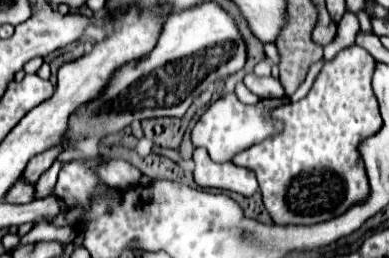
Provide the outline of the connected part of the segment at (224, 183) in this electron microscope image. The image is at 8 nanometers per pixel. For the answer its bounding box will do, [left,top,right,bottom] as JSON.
[193,148,259,196]

